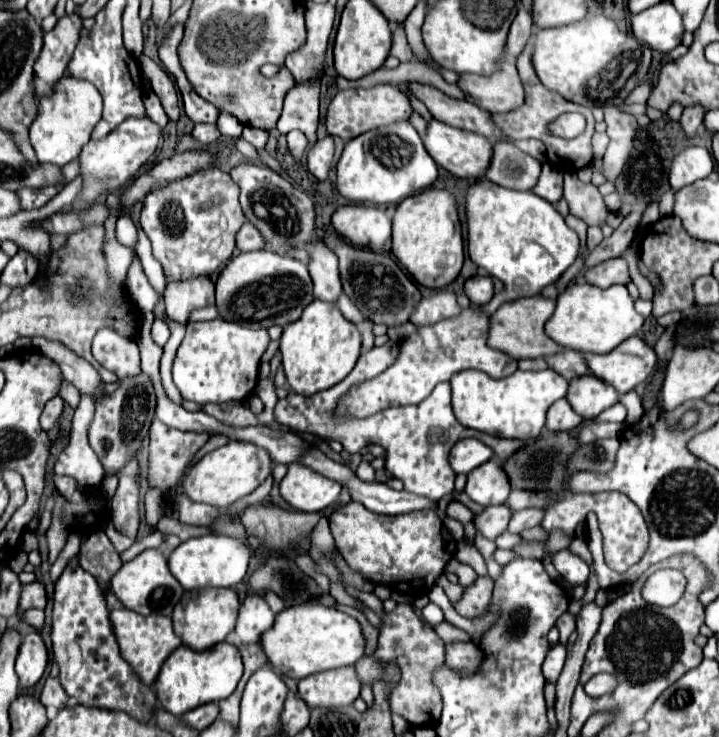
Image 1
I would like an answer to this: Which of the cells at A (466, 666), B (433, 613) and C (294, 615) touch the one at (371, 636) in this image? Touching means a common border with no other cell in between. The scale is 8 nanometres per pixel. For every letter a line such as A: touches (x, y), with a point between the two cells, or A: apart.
A: apart
B: apart
C: touches (358, 626)

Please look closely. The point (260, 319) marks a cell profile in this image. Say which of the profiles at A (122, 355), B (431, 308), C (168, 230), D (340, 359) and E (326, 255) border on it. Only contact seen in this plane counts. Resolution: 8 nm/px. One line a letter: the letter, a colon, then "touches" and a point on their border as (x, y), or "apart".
A: apart
B: apart
C: touches (226, 263)
D: touches (300, 315)
E: touches (311, 281)

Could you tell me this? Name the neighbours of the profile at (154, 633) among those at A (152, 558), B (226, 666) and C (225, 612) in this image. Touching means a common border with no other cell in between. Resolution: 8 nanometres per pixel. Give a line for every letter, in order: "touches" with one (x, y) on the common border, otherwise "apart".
A: touches (146, 615)
B: touches (163, 662)
C: touches (175, 631)

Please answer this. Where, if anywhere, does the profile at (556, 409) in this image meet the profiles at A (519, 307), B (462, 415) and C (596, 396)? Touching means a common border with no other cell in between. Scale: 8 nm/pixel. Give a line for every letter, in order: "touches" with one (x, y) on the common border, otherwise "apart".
A: apart
B: touches (547, 410)
C: touches (573, 408)

